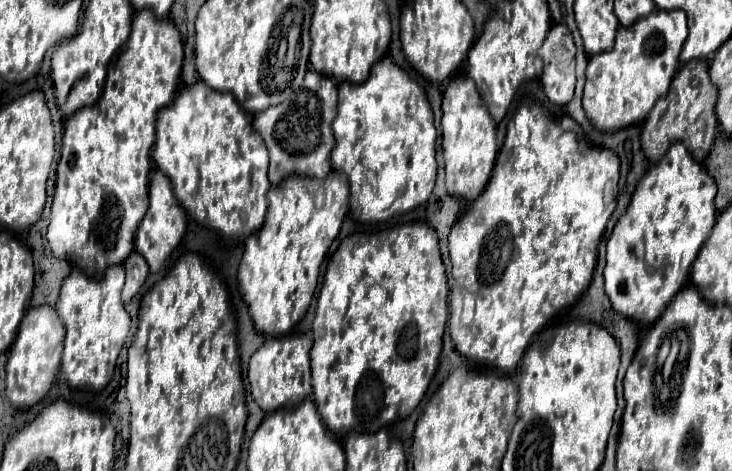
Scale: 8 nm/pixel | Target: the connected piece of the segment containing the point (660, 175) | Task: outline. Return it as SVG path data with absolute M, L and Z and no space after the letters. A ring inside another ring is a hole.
M674 142L666 156L662 156L660 166L652 164L648 172L636 184L636 190L630 198L626 212L618 218L612 236L608 240L606 254L606 296L612 302L612 308L626 314L638 322L656 322L664 312L674 294L686 284L690 266L698 256L700 246L710 236L710 230L716 222L716 182L708 176L708 172L690 156L682 142Z

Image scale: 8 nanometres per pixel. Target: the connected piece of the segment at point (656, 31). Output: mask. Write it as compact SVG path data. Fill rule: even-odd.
M660 8L650 12L646 20L636 20L630 28L618 28L612 50L594 54L588 62L582 102L590 122L604 132L644 122L654 102L668 92L686 32L684 12Z

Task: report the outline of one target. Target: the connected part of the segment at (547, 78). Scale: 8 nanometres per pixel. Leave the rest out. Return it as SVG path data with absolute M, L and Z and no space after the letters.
M554 24L540 50L544 58L544 94L556 106L572 100L574 94L574 64L576 64L576 42L564 24Z

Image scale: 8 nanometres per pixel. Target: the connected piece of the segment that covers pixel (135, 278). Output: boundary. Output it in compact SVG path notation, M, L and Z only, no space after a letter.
M132 252L124 260L122 266L126 270L126 284L124 284L124 290L122 290L122 302L128 304L136 296L140 286L144 284L146 276L148 276L148 264L146 264L146 260L140 254Z

